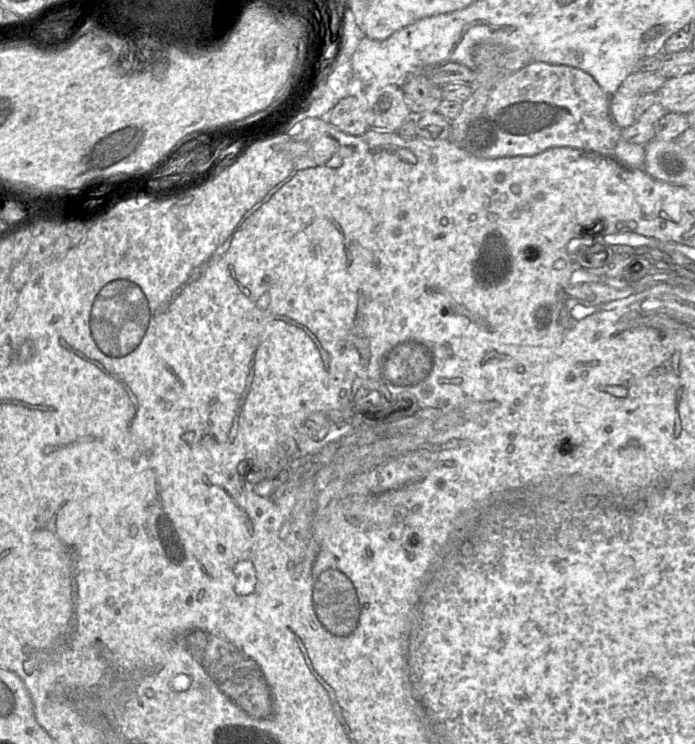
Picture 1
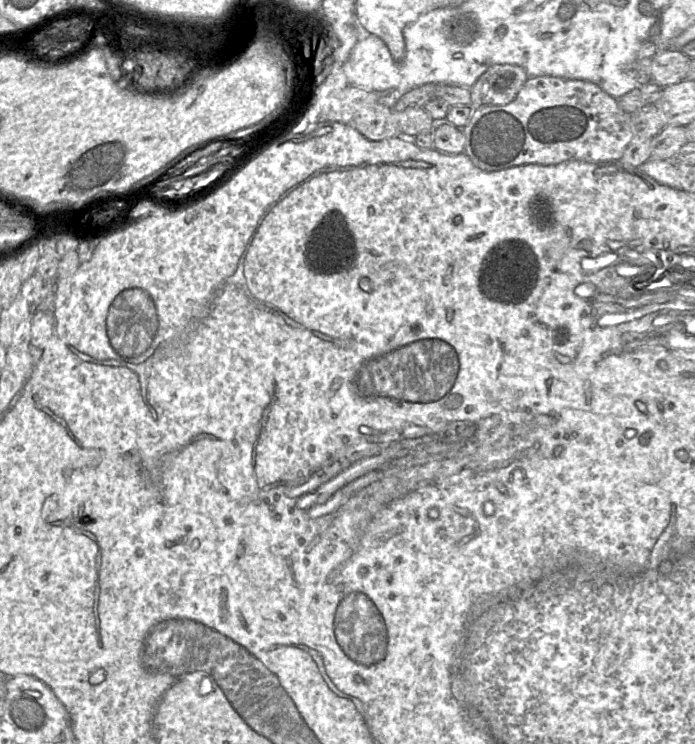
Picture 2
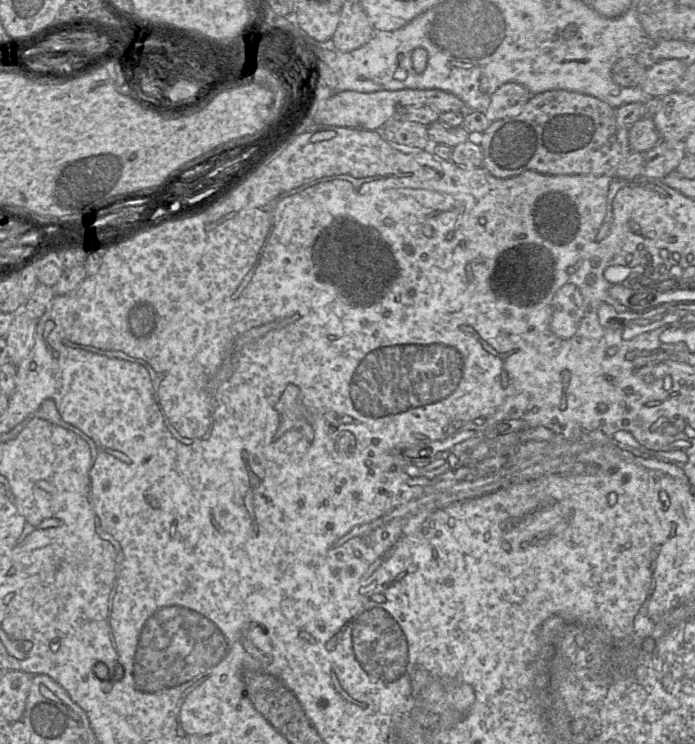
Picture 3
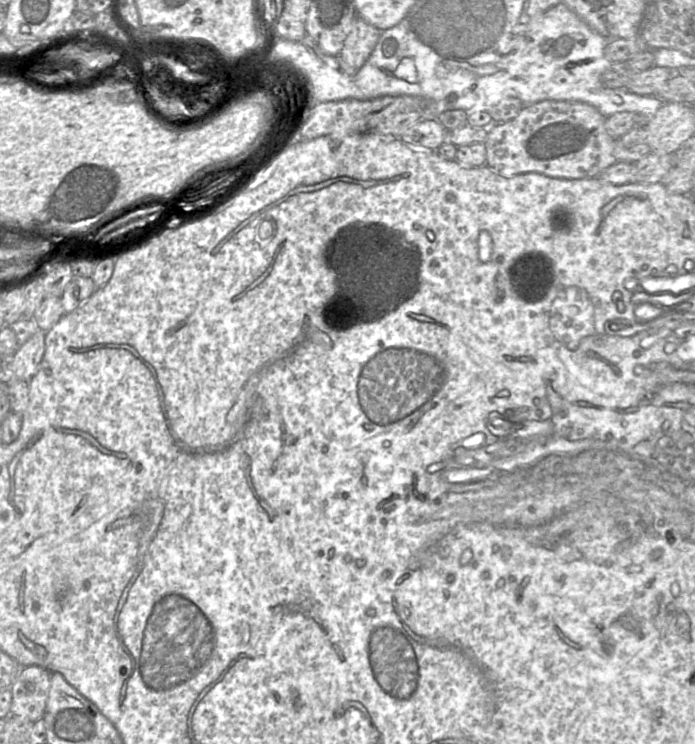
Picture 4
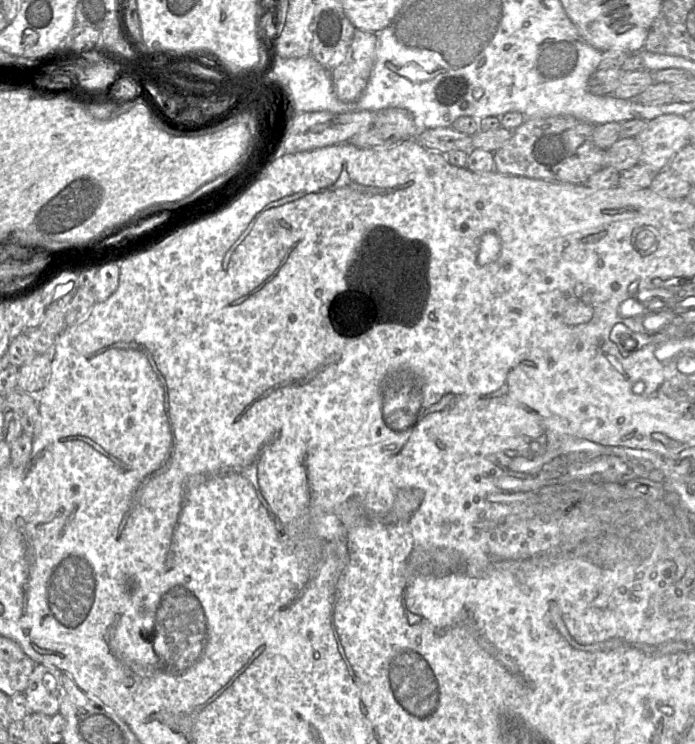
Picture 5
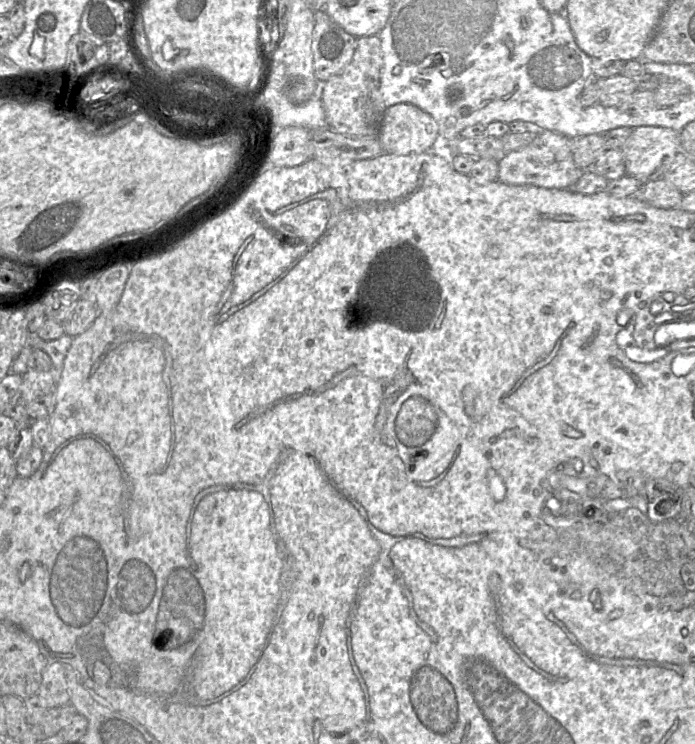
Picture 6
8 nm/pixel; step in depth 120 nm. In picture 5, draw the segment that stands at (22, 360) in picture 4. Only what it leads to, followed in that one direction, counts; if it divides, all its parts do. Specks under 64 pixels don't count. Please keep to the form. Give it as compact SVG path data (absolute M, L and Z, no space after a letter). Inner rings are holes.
M55 345L44 354L38 354L28 364L20 367L18 388L28 393L41 393L47 386L52 370Z

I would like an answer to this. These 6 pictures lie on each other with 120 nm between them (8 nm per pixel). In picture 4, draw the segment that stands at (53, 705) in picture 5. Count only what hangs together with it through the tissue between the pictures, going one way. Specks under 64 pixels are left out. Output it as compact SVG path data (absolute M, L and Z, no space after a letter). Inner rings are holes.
M39 666L22 667L10 691L10 716L32 722L41 720L47 704L51 672Z

